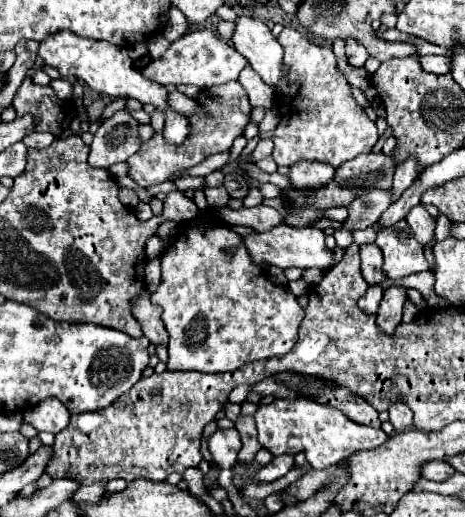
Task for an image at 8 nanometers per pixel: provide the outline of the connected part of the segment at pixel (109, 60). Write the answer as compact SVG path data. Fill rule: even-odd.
M57 31L57 35L47 35L39 43L39 55L47 65L55 67L61 73L61 77L77 77L77 79L81 77L91 89L95 89L101 95L107 95L113 99L133 97L133 99L139 99L143 105L149 103L155 109L163 111L165 113L163 137L167 143L181 145L189 137L189 119L183 113L177 113L171 109L167 87L161 87L151 79L145 79L141 71L137 71L131 65L131 61L127 61L127 51L123 47L113 47L111 43L105 43L105 41L85 39L85 37L73 35L73 31Z

